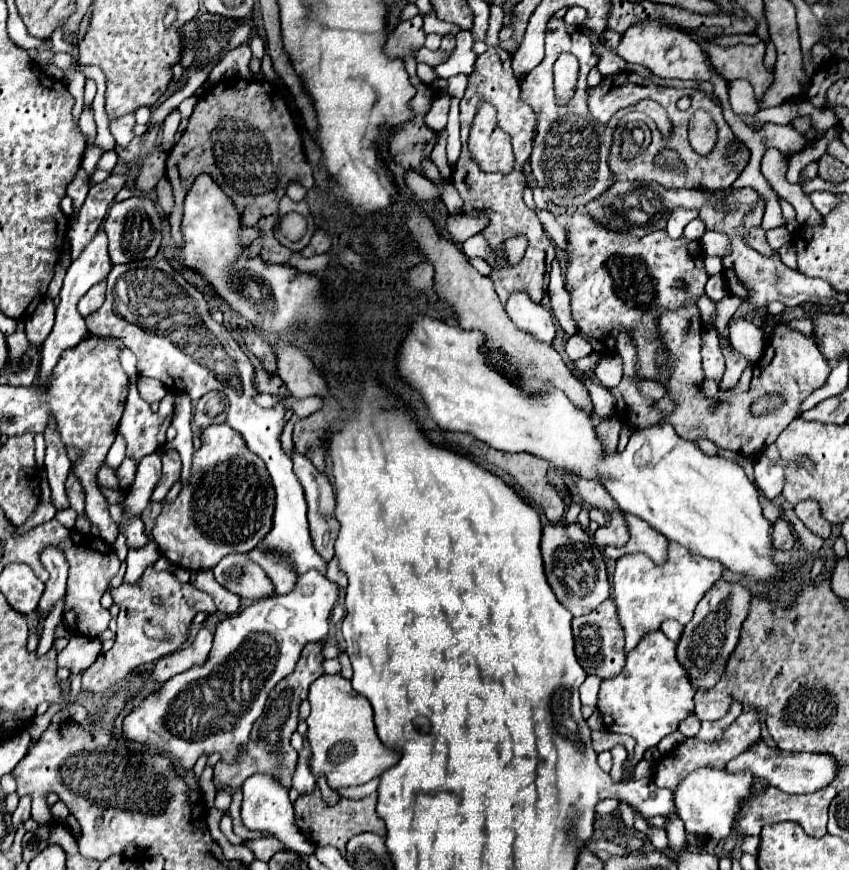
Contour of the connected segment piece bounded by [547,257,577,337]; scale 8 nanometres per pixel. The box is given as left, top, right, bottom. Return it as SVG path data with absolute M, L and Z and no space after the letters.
M556 257L551 264L550 283L547 294L550 297L554 316L568 337L577 333L577 325L573 321L570 297L565 288L565 281L562 277L562 269Z

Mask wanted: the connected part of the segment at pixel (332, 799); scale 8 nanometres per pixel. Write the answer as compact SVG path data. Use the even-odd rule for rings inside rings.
M317 779L317 785L319 785L319 789L321 789L321 795L323 795L325 803L329 803L329 805L337 805L337 803L341 801L341 795L339 795L337 791L333 791L331 787L327 787L325 779Z

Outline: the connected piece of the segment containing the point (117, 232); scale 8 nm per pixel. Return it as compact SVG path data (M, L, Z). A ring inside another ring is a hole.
M133 195L121 203L113 203L105 219L105 233L109 237L109 257L113 263L131 263L155 257L161 243L161 215L147 195Z

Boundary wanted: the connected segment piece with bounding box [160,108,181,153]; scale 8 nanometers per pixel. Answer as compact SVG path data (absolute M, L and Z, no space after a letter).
M175 108L170 112L170 114L165 118L163 122L163 137L160 144L160 149L169 153L170 149L172 149L174 142L174 136L178 129L178 126L181 121L181 114L178 108Z

